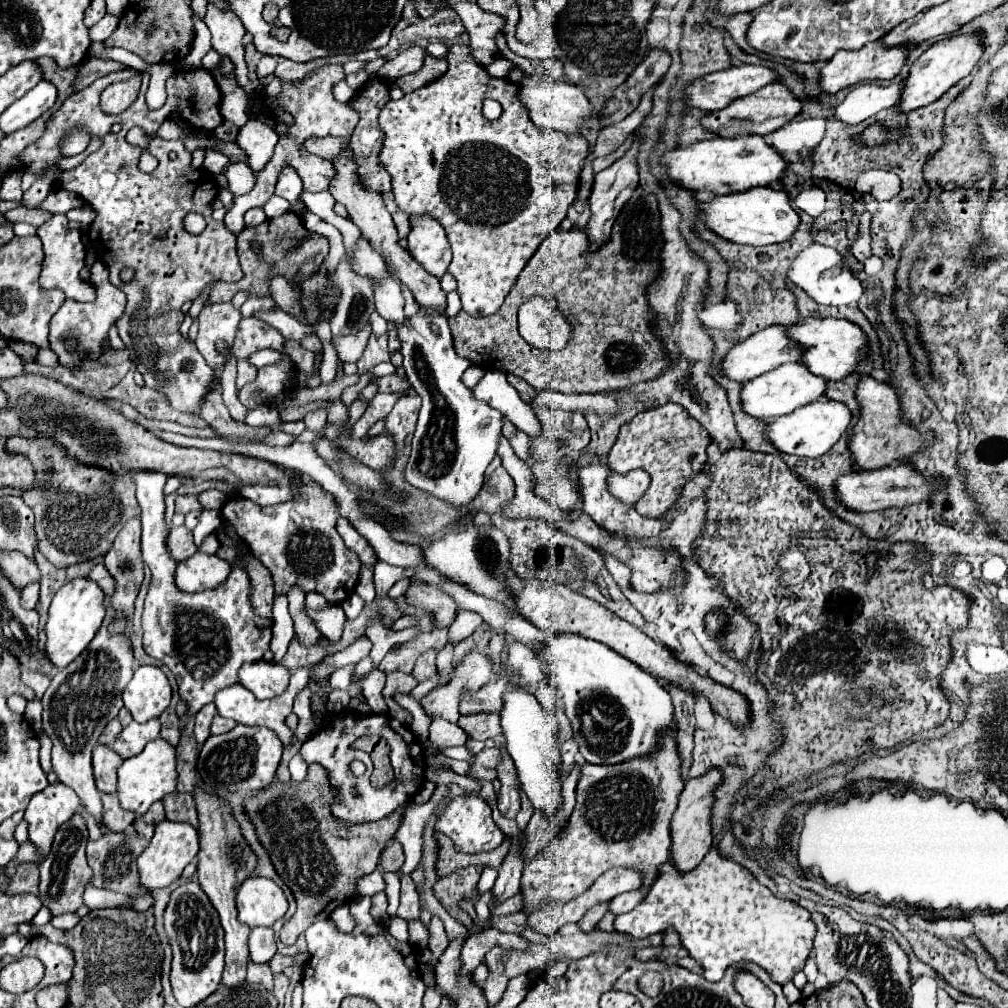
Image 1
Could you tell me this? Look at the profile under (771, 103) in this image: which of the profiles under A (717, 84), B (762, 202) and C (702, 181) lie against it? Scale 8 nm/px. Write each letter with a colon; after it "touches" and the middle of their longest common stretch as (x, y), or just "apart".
A: touches (744, 96)
B: apart
C: touches (742, 135)

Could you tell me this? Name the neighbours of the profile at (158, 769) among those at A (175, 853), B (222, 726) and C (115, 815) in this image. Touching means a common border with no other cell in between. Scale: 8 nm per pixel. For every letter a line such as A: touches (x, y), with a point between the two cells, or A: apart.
A: apart
B: apart
C: touches (122, 806)

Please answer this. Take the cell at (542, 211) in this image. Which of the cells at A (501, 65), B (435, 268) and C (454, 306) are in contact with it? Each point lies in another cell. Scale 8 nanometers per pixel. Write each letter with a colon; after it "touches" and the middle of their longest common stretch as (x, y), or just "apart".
A: touches (493, 75)
B: touches (444, 231)
C: touches (459, 298)

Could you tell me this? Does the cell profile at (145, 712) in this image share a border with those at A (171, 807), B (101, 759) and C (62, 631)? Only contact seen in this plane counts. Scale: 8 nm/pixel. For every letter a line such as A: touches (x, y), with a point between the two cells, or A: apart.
A: apart
B: apart
C: apart

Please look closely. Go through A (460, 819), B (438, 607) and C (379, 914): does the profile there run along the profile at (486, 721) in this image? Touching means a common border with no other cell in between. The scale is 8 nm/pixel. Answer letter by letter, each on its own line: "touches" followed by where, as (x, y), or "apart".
A: apart
B: apart
C: apart

